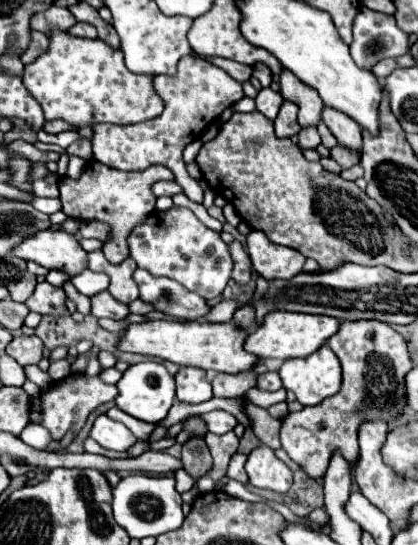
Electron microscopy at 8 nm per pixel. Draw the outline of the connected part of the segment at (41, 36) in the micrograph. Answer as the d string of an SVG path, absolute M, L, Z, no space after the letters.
M31 30L31 41L27 51L22 54L21 61L25 65L35 61L42 53L46 52L49 41L44 33Z

